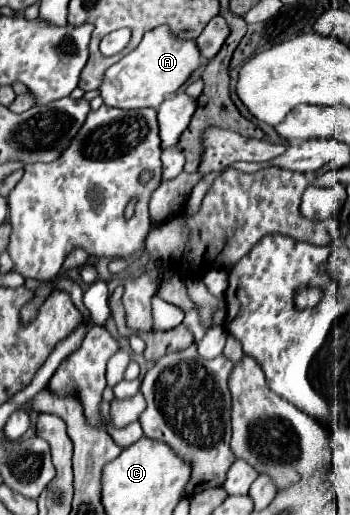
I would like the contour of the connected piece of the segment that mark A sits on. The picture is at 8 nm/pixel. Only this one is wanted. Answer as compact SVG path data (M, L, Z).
M157 26L143 36L133 52L123 56L105 72L105 80L99 92L107 106L125 110L159 108L169 94L175 94L189 80L199 64L201 52L195 40L181 40L171 32L169 26Z

